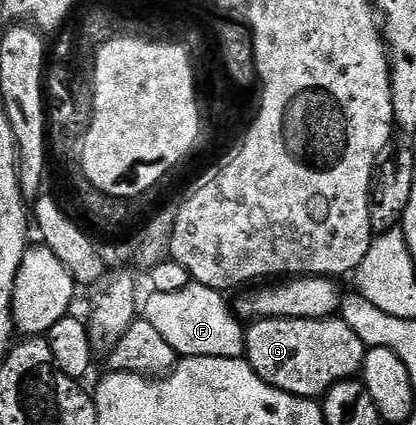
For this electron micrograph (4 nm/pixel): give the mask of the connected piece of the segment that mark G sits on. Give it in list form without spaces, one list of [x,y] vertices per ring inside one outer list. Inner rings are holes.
[[[270,317],[269,319],[257,319],[247,324],[244,332],[246,361],[274,389],[282,389],[291,395],[297,395],[303,399],[319,400],[338,381],[355,379],[360,375],[364,364],[364,352],[366,350],[363,341],[346,325],[346,321],[339,317],[326,319],[283,319],[282,317]]]

